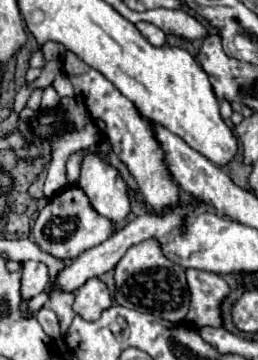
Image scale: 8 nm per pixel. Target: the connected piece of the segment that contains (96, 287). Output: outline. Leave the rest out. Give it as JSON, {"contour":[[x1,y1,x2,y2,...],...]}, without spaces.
{"contour":[[98,277,88,279,78,291,76,291,76,301,74,301,74,311,88,319,94,321,100,317,100,313,104,309,108,309,112,305,110,299,110,291,106,287,106,283,102,283]]}

